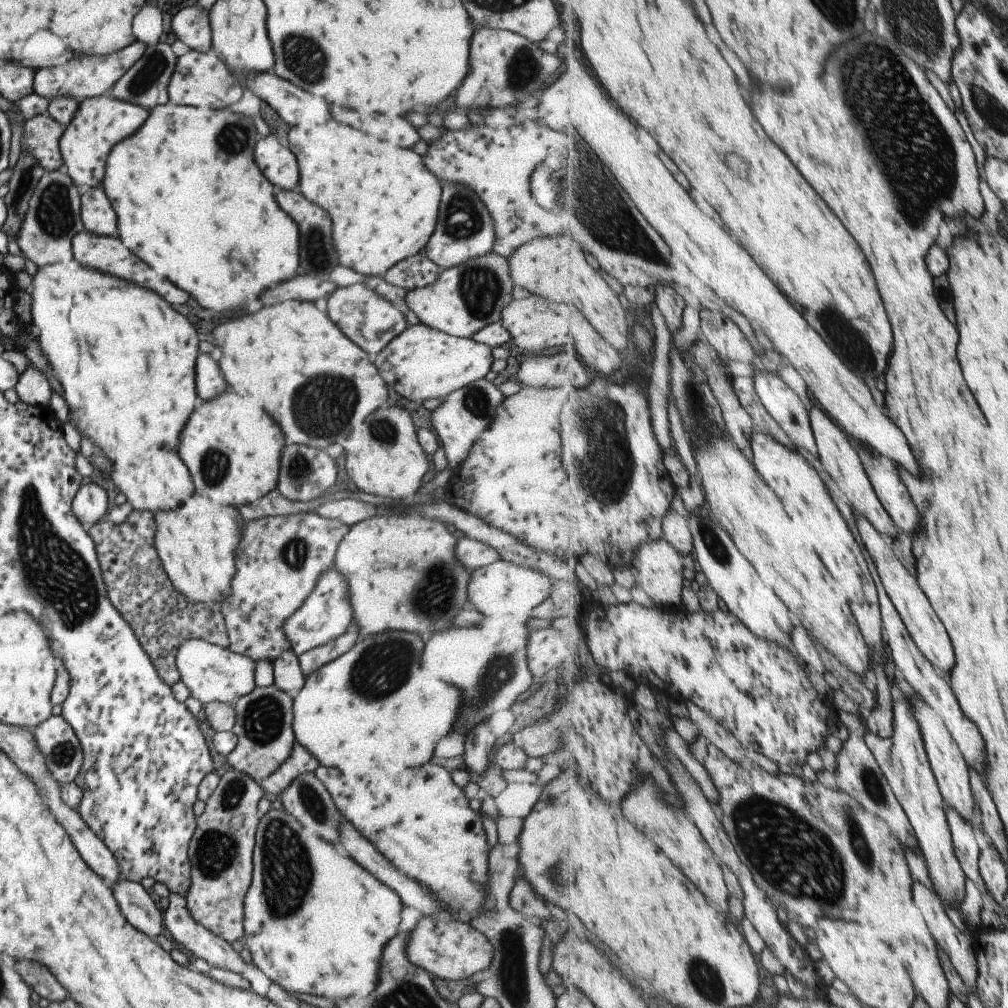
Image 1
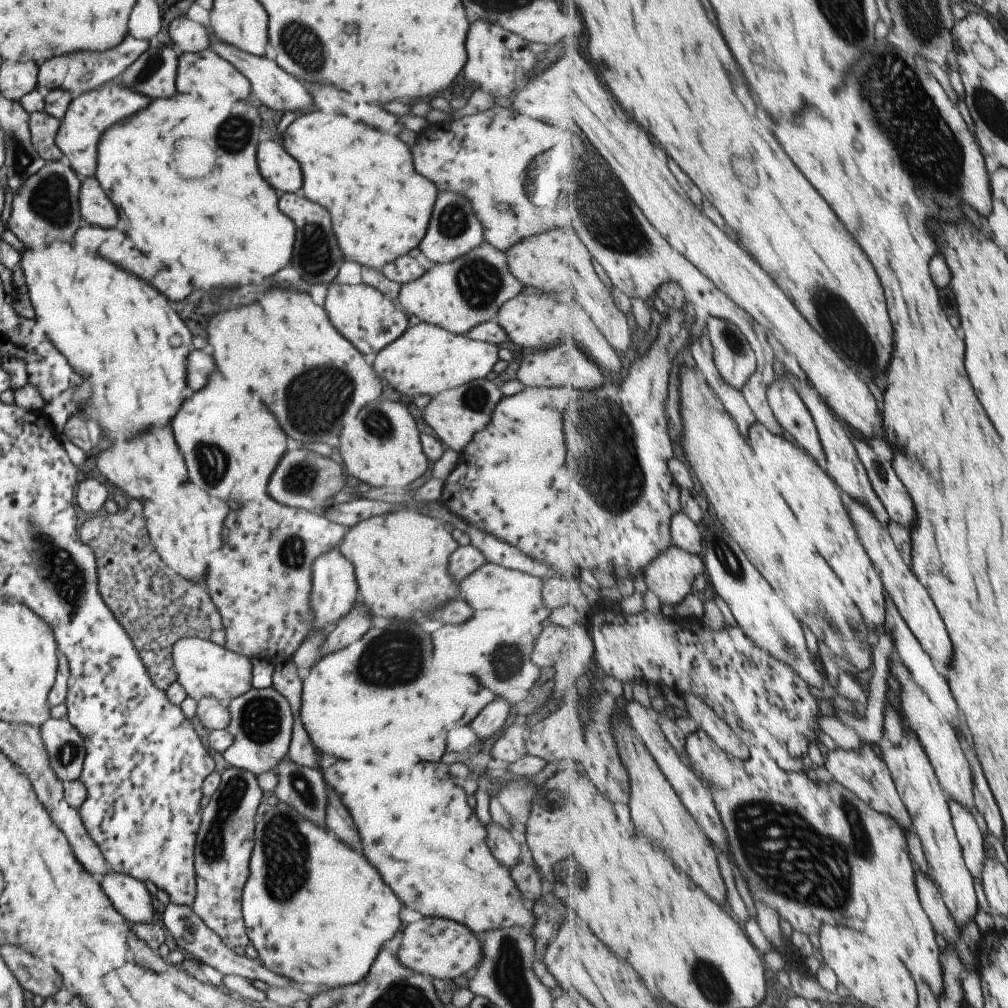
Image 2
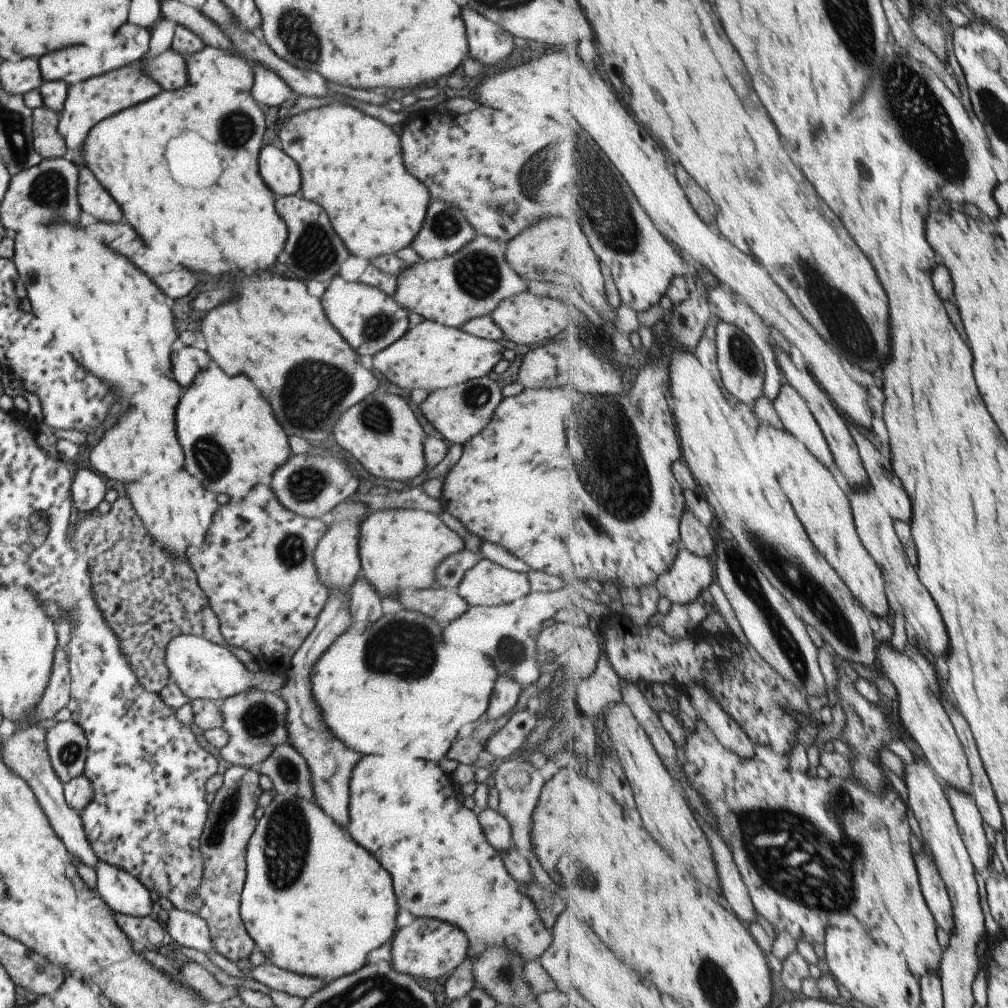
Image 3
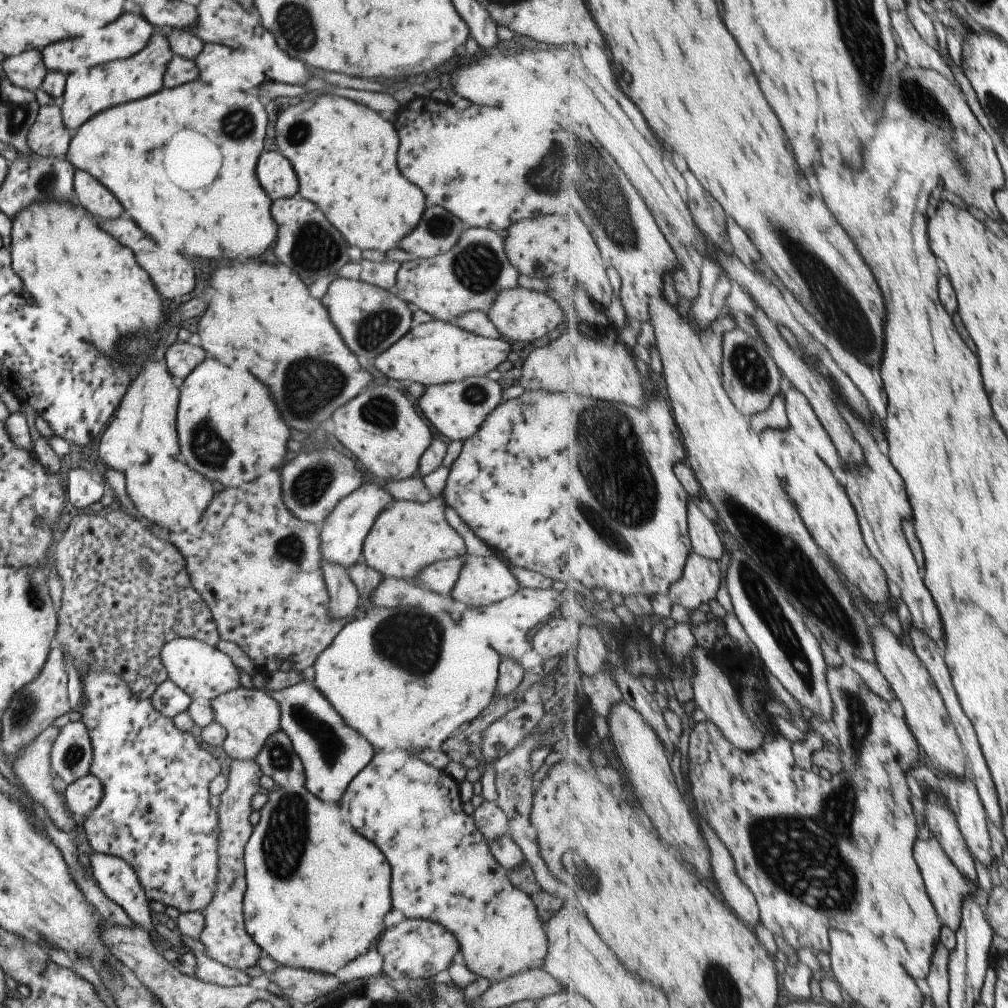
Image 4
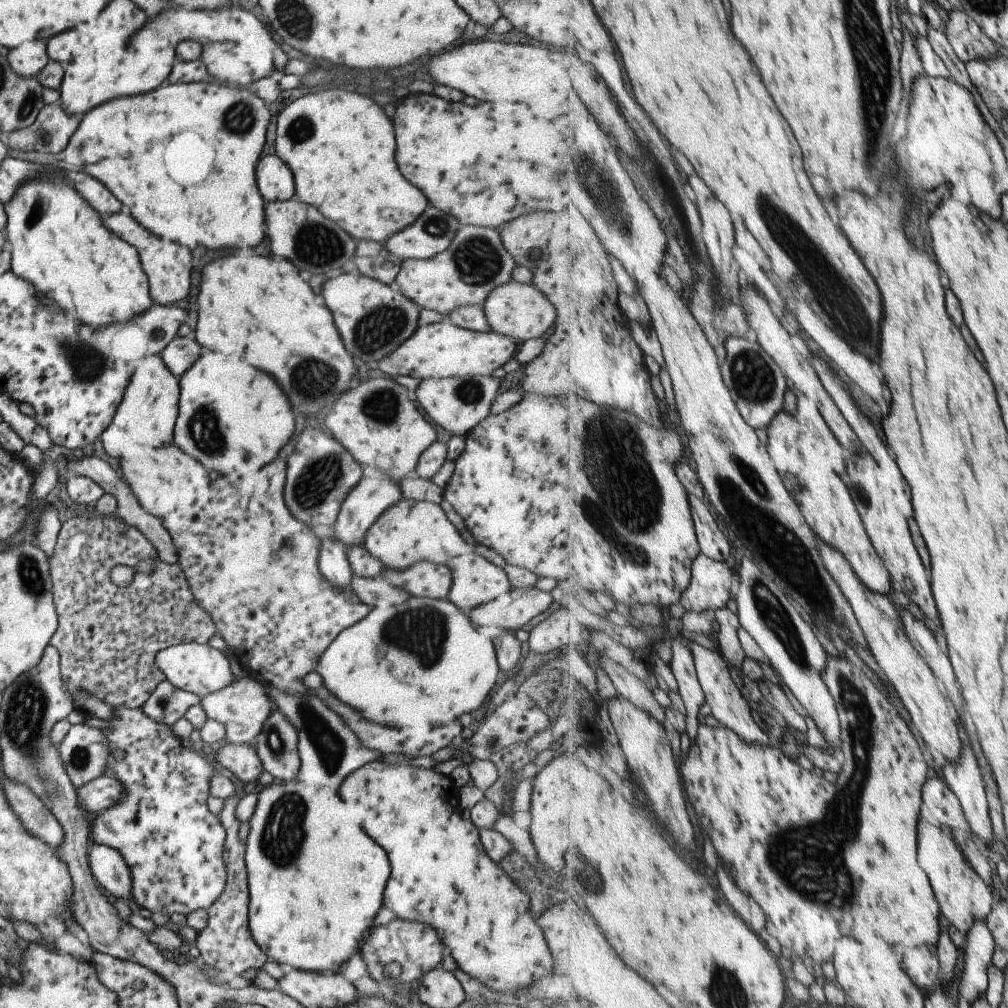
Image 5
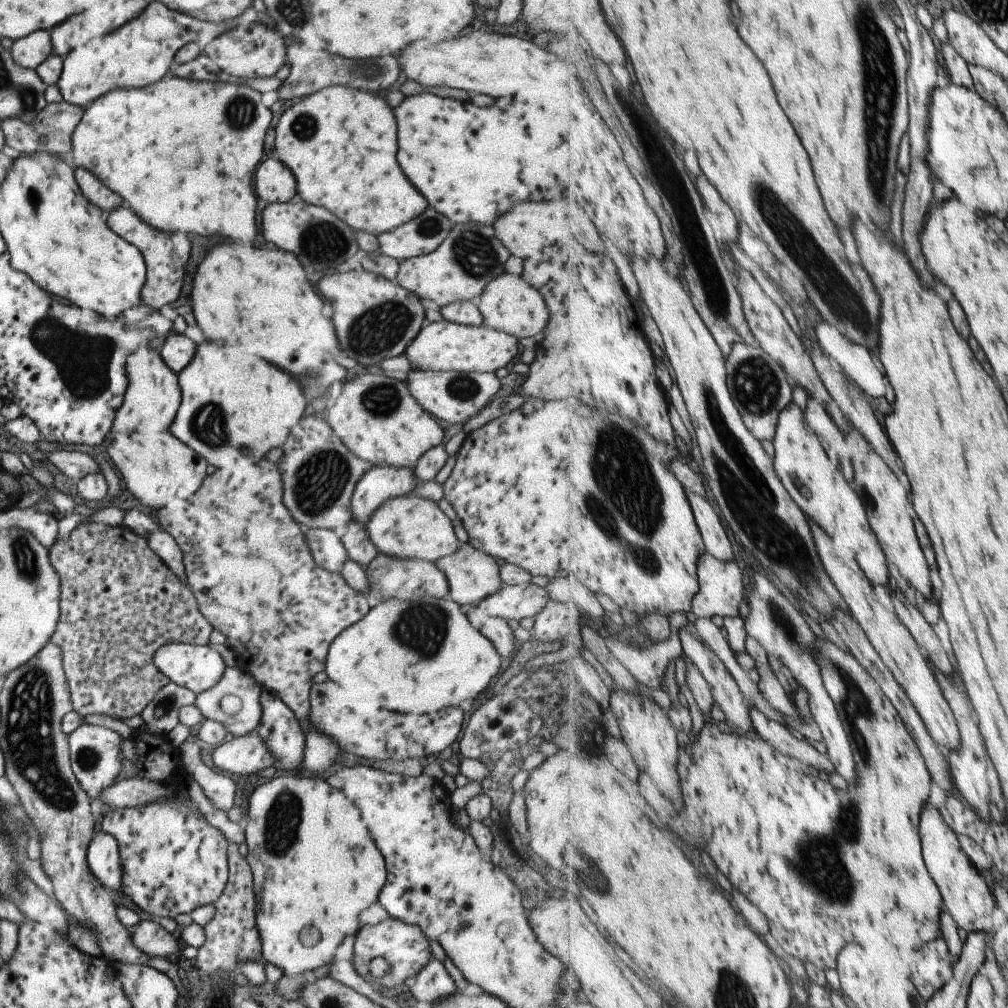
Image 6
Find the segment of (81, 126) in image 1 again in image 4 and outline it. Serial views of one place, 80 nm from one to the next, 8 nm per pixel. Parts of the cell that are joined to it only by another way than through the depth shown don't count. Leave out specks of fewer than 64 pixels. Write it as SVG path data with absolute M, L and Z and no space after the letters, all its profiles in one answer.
M174 27L167 28L169 29L152 30L142 50L132 54L129 58L95 64L93 68L87 68L85 72L67 76L58 103L65 128L73 133L80 124L106 108L157 92L162 87L162 76L166 64L173 55L166 38Z

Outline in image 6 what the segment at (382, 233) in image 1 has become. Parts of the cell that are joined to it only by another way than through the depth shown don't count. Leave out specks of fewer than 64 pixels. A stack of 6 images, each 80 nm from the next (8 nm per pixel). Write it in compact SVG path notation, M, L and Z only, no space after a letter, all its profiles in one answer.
M331 86L301 98L281 114L279 122L275 124L275 153L281 164L293 170L297 190L307 204L325 206L349 226L376 235L377 232L399 228L415 216L420 216L427 206L423 196L407 182L395 162L395 130L393 112L381 96L343 86Z

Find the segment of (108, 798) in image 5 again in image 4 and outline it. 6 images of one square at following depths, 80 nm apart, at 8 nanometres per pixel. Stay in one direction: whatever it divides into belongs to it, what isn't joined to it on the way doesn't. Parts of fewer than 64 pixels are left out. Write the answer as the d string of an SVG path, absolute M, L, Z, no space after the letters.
M91 774L76 780L73 784L66 785L64 797L66 808L77 819L82 819L91 812L103 796L101 781Z

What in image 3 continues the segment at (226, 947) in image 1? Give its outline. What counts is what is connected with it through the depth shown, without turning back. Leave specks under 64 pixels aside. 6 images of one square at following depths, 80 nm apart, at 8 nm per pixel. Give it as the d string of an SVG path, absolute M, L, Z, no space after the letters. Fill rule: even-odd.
M173 908L168 913L168 920L164 930L181 946L194 948L199 951L214 950L209 938L207 925L197 913L180 911ZM267 963L257 966L251 964L248 978L267 985L269 989L279 990L303 1000L327 984L323 979L298 975Z

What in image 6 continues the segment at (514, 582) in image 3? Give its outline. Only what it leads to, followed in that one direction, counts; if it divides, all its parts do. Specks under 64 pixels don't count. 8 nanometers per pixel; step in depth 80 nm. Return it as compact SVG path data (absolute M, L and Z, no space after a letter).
M467 542L460 544L452 554L436 559L434 564L437 569L444 573L452 602L460 607L476 604L501 588L500 570L495 560L496 558L476 550Z

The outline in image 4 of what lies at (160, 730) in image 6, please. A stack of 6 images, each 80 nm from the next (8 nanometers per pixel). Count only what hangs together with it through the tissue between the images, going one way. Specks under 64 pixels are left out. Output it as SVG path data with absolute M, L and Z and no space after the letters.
M165 679L157 686L149 700L156 711L172 720L179 712L186 710L192 698L169 679Z

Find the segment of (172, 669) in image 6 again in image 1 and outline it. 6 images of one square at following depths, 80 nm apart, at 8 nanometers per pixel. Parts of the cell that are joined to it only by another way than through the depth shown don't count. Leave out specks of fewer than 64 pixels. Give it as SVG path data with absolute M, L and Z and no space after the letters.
M202 639L183 641L175 652L174 662L179 681L185 684L189 695L199 701L201 705L215 701L232 705L241 696L249 694L255 688L254 662L209 641Z

